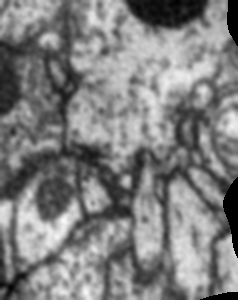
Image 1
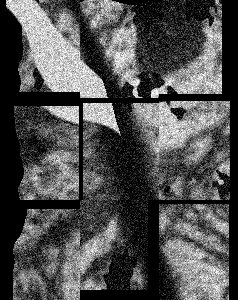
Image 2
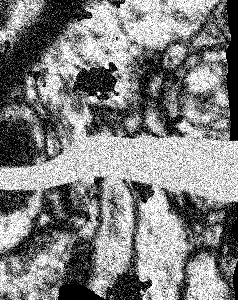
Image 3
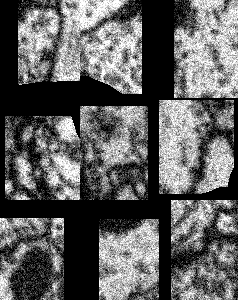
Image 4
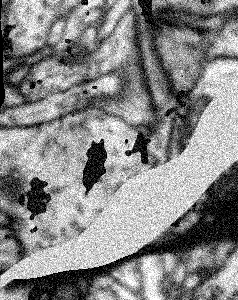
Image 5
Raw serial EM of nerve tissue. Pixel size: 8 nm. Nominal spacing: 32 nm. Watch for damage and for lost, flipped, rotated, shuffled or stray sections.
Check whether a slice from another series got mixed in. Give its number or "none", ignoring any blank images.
5

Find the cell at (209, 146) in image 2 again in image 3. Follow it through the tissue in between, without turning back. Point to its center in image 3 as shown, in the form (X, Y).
(173, 57)

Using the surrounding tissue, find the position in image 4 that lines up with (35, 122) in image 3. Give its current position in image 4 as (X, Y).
(52, 256)

